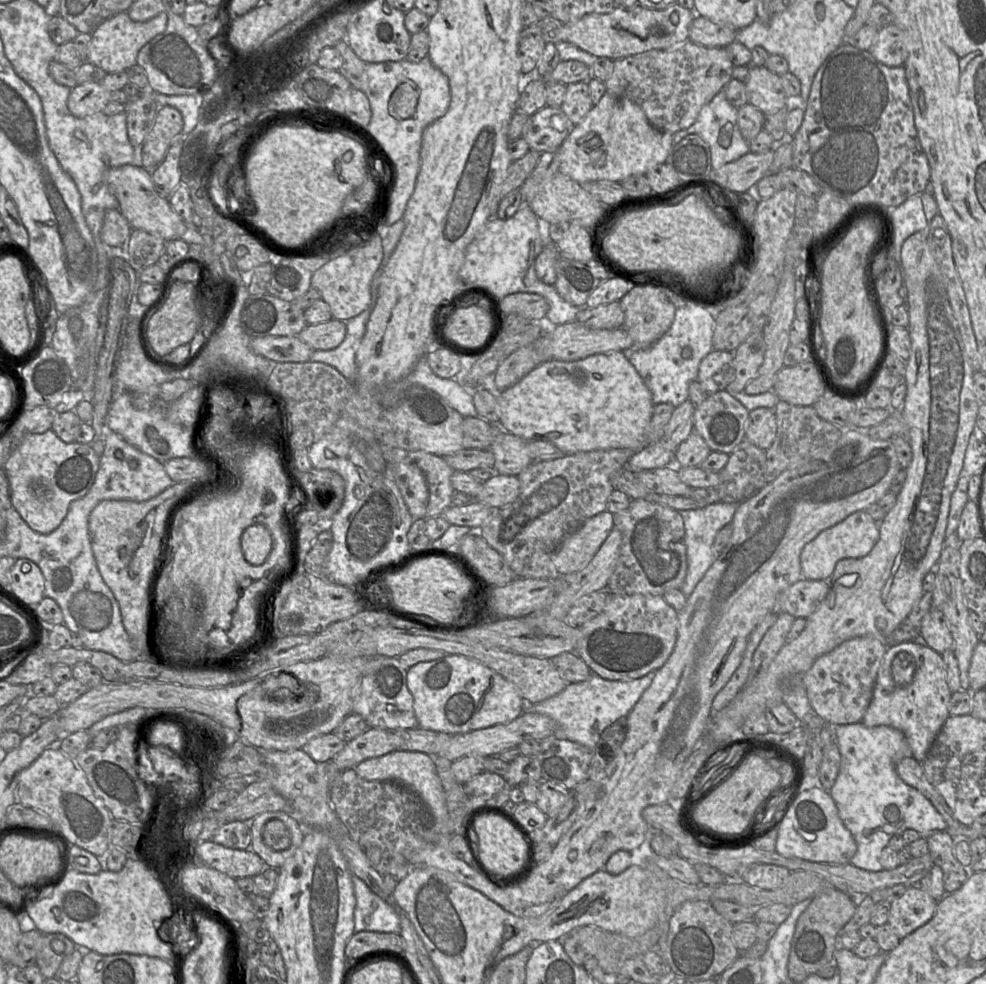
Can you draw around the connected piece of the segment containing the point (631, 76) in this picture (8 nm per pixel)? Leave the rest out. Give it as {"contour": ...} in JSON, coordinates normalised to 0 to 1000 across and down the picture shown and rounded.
{"contour":[[[700,41],[674,51],[658,51],[623,62],[620,77],[613,83],[616,93],[645,105],[665,131],[686,135],[697,131],[707,121],[710,112],[743,80],[743,64],[735,49],[715,48]]]}

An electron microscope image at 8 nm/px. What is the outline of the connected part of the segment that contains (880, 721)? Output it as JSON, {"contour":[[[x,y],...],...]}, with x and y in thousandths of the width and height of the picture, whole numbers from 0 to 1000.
{"contour":[[[933,649],[905,654],[900,658],[895,670],[884,711],[873,734],[880,739],[900,737],[915,743],[924,760],[925,769],[934,775],[963,728],[966,704],[955,665]]]}

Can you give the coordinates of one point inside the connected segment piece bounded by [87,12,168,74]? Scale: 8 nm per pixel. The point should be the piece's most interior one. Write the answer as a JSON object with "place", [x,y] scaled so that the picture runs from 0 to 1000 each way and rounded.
{"place":[117,44]}

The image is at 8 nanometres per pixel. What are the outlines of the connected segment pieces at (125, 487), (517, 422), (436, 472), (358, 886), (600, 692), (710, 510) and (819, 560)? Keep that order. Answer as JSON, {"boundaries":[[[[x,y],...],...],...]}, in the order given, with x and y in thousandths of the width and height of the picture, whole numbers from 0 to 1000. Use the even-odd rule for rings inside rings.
{"boundaries":[[[[109,438],[105,442],[105,459],[96,489],[89,501],[100,511],[104,508],[148,509],[162,502],[175,491],[166,477],[166,472],[144,459],[121,441]],[[138,467],[140,475],[133,477],[131,468]]],[[[621,357],[599,361],[595,364],[572,368],[567,366],[555,366],[543,373],[531,384],[519,393],[504,400],[505,411],[505,427],[509,437],[531,446],[533,448],[555,448],[563,452],[574,462],[580,462],[591,459],[598,459],[604,457],[619,457],[619,456],[640,456],[645,458],[651,457],[654,454],[654,440],[659,431],[663,411],[661,409],[661,401],[657,393],[654,391],[652,385],[639,369],[635,360],[630,357]]],[[[415,458],[412,463],[429,480],[435,498],[432,525],[447,524],[457,514],[457,506],[461,498],[457,492],[460,478],[450,464],[431,458]]],[[[357,890],[361,922],[360,948],[376,946],[406,949],[406,927],[401,920],[380,909],[364,891]]],[[[660,682],[650,689],[639,692],[615,691],[604,685],[590,693],[576,694],[572,701],[567,705],[555,709],[543,715],[532,714],[531,723],[539,723],[554,727],[562,732],[565,737],[563,749],[574,751],[591,757],[601,763],[606,756],[613,742],[624,735],[629,730],[634,730],[645,716],[652,703],[659,697],[665,682]]],[[[725,511],[711,517],[688,519],[694,529],[695,552],[697,560],[697,583],[690,600],[697,607],[702,604],[710,589],[725,569],[722,554],[727,542],[740,533],[747,519],[748,512]]],[[[868,519],[852,532],[834,540],[827,548],[817,553],[812,561],[813,586],[819,589],[840,590],[851,569],[878,565],[891,548],[890,532],[877,519]]]]}

